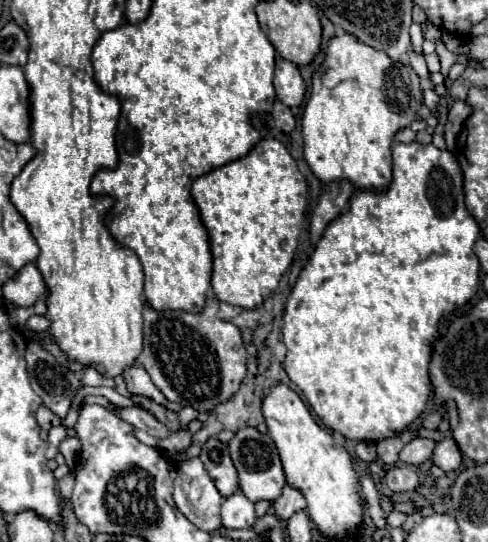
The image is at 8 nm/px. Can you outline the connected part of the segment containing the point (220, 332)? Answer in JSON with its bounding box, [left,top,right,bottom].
[138,297,246,411]

